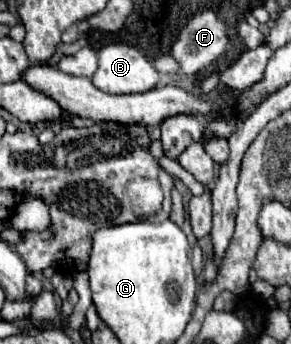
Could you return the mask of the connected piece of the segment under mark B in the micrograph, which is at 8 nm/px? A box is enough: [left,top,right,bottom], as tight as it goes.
[92,43,160,93]

